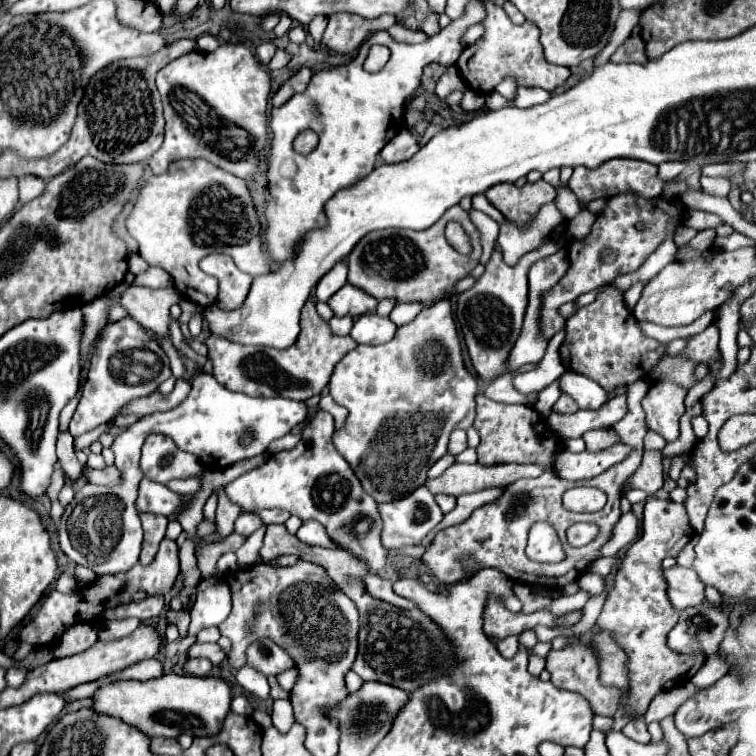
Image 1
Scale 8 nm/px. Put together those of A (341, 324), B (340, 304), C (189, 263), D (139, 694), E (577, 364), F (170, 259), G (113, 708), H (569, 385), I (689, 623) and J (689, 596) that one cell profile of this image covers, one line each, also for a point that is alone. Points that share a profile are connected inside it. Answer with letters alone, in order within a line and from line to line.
A
B
C F
D G
E
H
I
J

